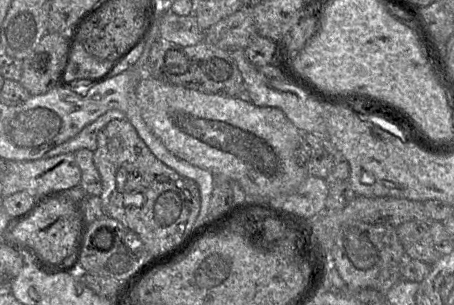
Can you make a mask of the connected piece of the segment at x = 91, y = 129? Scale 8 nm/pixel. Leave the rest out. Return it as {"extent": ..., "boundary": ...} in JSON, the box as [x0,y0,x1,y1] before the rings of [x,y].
{"extent":[43,109,126,158],"boundary":[[[112,109],[84,127],[75,137],[48,151],[43,158],[52,158],[61,154],[75,153],[80,149],[94,152],[97,149],[97,136],[102,128],[113,120],[125,120],[126,115],[117,109]]]}

